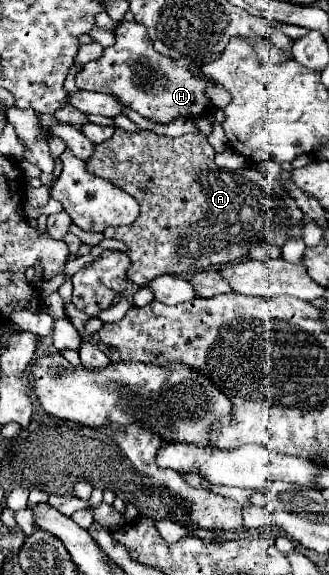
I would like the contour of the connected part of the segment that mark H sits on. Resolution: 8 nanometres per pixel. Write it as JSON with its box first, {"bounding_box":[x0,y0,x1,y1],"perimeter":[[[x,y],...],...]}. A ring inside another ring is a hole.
{"bounding_box":[77,21,215,123],"perimeter":[[[123,21],[115,29],[115,45],[105,49],[97,61],[83,65],[77,73],[77,87],[85,91],[99,91],[117,97],[123,105],[137,111],[141,117],[153,123],[169,123],[175,119],[197,119],[209,111],[211,101],[205,93],[215,85],[213,79],[191,71],[197,61],[183,57],[171,59],[153,49],[153,41],[147,29],[135,21]]]}

